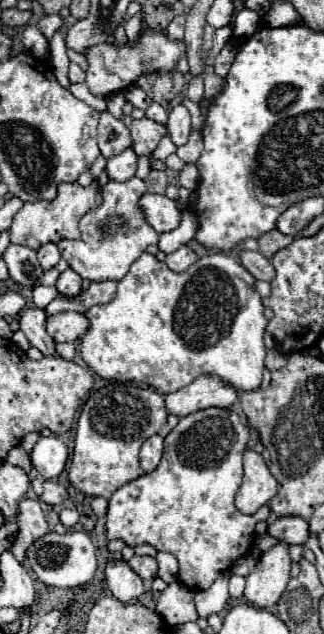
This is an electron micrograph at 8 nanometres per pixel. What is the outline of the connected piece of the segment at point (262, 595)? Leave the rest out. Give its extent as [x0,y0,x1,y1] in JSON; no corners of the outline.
[246,541,290,607]

